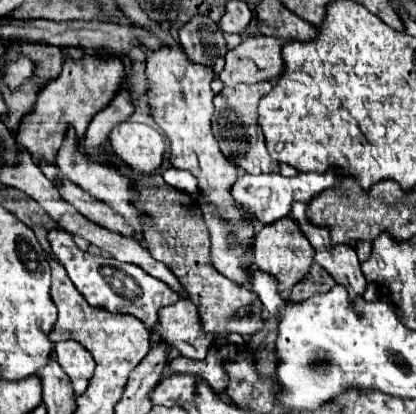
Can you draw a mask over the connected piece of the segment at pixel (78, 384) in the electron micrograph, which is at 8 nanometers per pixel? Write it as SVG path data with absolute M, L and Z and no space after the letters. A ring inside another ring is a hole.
M60 341L56 343L56 361L70 377L76 395L82 395L94 375L94 359L92 355L76 341Z

